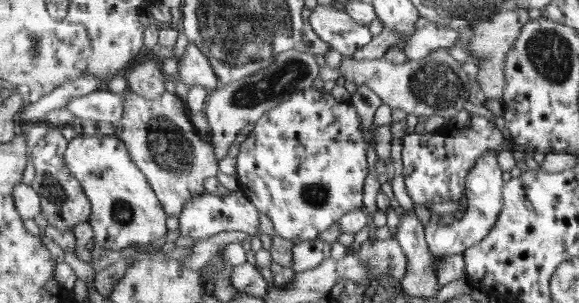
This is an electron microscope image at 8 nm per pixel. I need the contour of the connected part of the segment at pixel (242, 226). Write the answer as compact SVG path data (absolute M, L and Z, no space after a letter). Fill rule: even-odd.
M239 190L225 196L204 194L202 197L189 201L184 212L179 216L179 232L200 242L220 232L246 232L250 236L260 232L260 212L258 208Z

